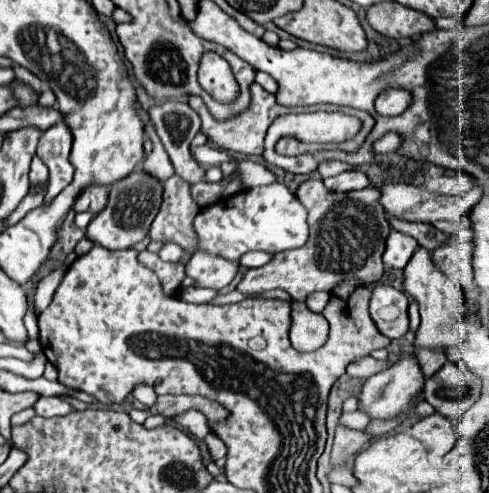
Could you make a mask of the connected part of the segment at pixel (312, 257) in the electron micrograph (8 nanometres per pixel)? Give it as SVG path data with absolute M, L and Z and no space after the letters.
M306 180L296 188L296 198L308 212L310 236L304 246L278 252L262 268L246 272L238 290L244 294L258 294L266 290L286 290L294 300L306 300L316 290L332 292L342 280L358 280L362 284L376 284L384 272L384 242L390 232L388 216L378 204L378 190L364 188L354 192L328 192L322 180Z

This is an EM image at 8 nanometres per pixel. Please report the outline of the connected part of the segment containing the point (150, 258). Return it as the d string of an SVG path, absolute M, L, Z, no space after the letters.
M140 252L138 254L138 262L144 262L146 268L152 268L162 284L162 292L166 296L174 296L182 284L182 280L186 278L186 264L184 262L162 262L158 258L158 254L152 252Z

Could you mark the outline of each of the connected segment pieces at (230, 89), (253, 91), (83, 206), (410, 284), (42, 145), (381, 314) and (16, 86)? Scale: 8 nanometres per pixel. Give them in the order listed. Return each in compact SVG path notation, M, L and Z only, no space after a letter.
M206 52L202 56L198 82L208 94L212 94L220 102L232 102L238 92L238 84L232 76L228 62L214 52Z
M252 84L250 86L250 110L246 110L246 114L236 114L232 120L228 122L218 122L208 110L206 110L206 104L198 98L198 96L190 96L188 104L198 112L200 120L202 120L202 132L206 134L206 138L214 144L218 144L220 148L224 150L234 150L234 152L242 152L242 154L248 154L248 152L254 152L254 154L262 154L264 152L264 136L266 136L266 130L268 126L272 124L272 120L280 114L286 114L286 112L292 112L290 108L284 108L276 102L274 94L266 92L260 84Z
M90 186L86 188L76 204L74 204L74 210L76 212L90 212L90 214L100 214L106 206L106 198L108 198L108 188L102 188L102 186Z
M418 248L414 252L414 256L410 258L410 262L406 264L406 268L404 268L404 286L406 286L406 292L412 294L412 298L420 302L422 324L420 324L420 328L416 332L416 346L446 348L446 346L458 344L458 334L452 332L454 316L444 308L444 296L442 296L442 284L444 284L444 280L446 278L432 264L430 252L426 248Z
M58 122L50 130L46 130L38 142L38 156L40 160L48 166L50 170L50 184L46 192L46 202L54 198L62 188L66 188L72 180L74 168L68 162L70 156L70 146L72 146L72 134L70 128L64 122Z
M378 284L370 298L370 316L380 334L390 340L402 338L408 332L408 298L402 290L390 284Z
M16 80L16 82L10 84L10 88L14 90L16 98L20 100L20 106L32 106L32 104L36 104L36 96L34 96L34 92L28 86L24 86L24 84L20 84Z

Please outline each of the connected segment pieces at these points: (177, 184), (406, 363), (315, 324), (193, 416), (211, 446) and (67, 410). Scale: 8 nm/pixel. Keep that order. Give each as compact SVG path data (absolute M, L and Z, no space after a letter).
M176 174L164 182L162 204L150 226L148 236L170 236L170 242L194 254L194 218L198 216L196 200L190 196L190 186Z
M404 356L392 368L378 372L366 380L366 384L362 386L362 394L360 394L360 408L364 412L368 412L370 418L392 418L396 414L400 414L404 408L408 408L412 398L422 388L424 388L424 378L422 378L422 372L418 368L414 356Z
M292 302L290 342L300 352L318 350L328 338L328 320L312 312L306 302Z
M188 410L186 414L178 414L176 424L180 428L190 430L196 438L204 438L210 432L208 426L206 426L206 416L202 412L198 412L198 410Z
M212 432L204 438L204 442L206 442L206 446L208 446L208 450L210 450L210 456L212 456L214 460L220 460L220 458L226 456L226 446L224 446L222 440L218 440L218 436L214 436Z
M38 398L38 402L34 404L36 414L42 418L54 418L54 416L66 416L72 414L74 408L64 400L64 398Z

